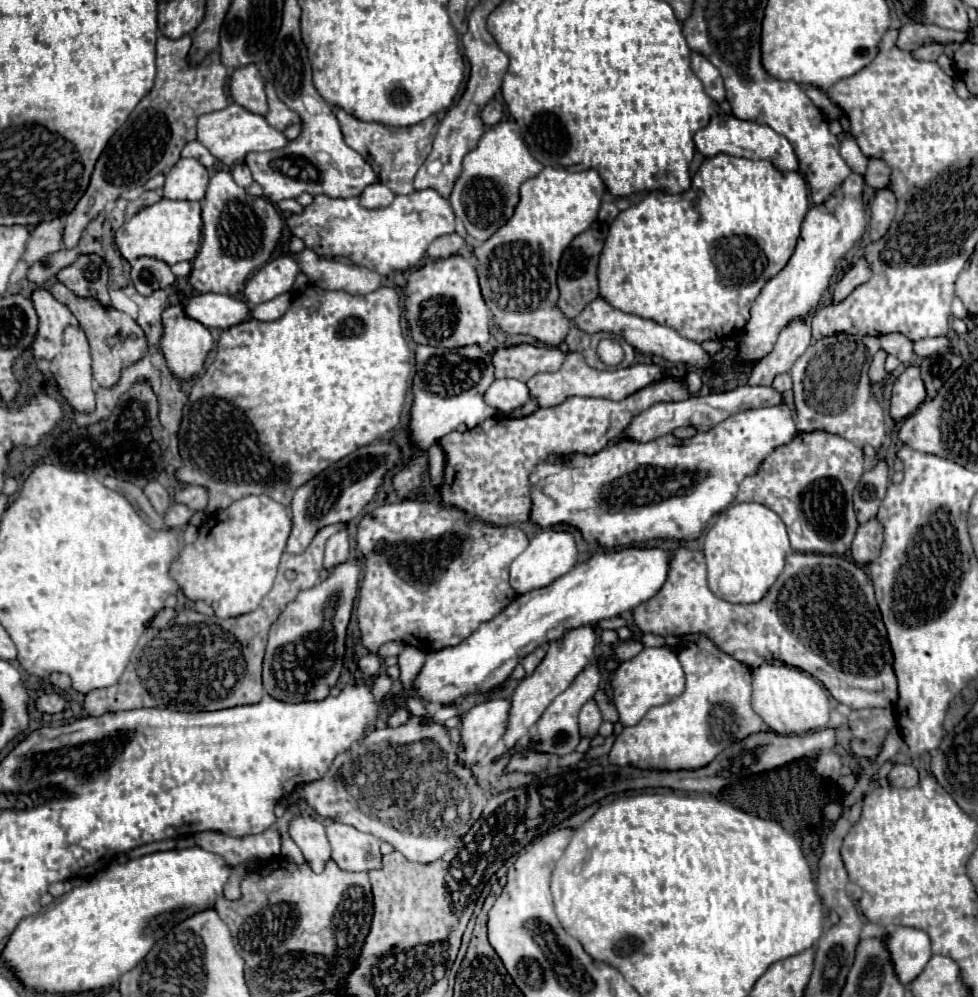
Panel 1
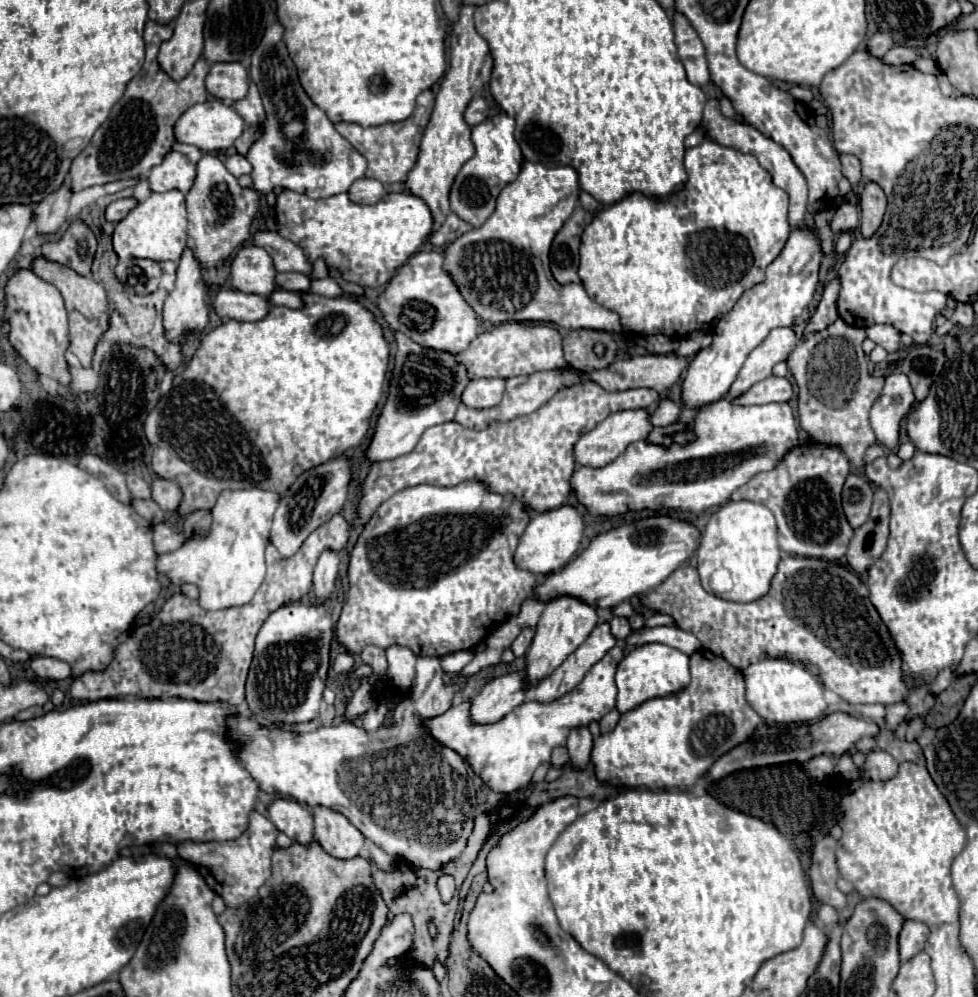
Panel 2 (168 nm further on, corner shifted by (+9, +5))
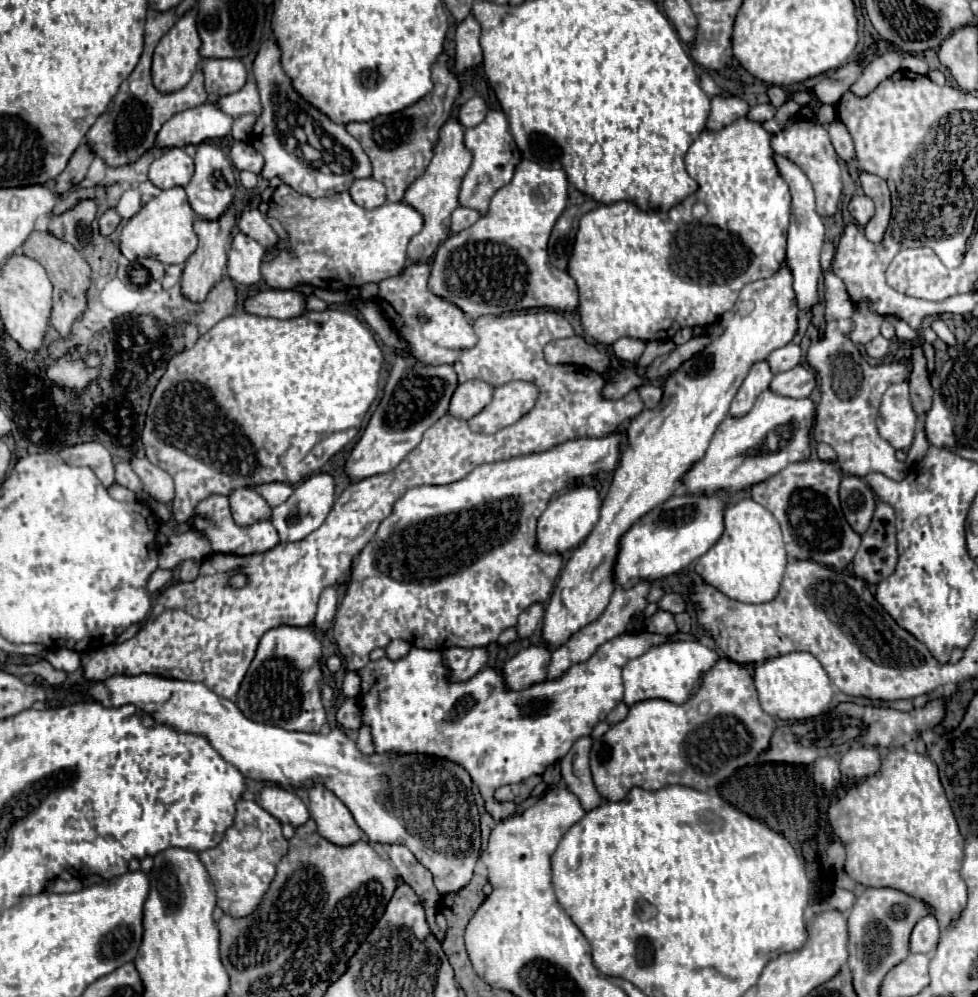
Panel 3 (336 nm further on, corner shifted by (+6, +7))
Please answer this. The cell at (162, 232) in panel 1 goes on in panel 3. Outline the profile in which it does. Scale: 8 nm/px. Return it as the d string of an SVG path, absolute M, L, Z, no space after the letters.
M168 188L162 190L156 198L152 198L142 210L130 218L120 234L120 250L128 260L136 258L156 258L162 264L182 264L198 246L198 236L192 228L194 224L194 210L188 204L184 188Z

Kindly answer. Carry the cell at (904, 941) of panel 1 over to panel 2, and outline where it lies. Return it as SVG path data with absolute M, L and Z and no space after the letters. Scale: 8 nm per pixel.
M905 920L901 934L899 934L899 956L901 962L911 960L915 954L919 954L927 942L927 926L915 920Z

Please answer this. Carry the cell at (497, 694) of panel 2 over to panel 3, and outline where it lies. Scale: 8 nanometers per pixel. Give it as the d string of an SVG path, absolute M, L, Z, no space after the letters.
M544 644L528 646L528 648L520 650L504 666L506 684L512 690L522 690L526 686L542 682L546 678L546 672L548 672L550 656L552 656L552 650L548 646L544 646Z

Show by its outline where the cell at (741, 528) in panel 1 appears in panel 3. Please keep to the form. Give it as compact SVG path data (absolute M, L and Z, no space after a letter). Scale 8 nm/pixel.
M744 498L726 508L724 526L722 538L698 558L696 574L706 584L738 602L762 604L774 600L786 568L786 550L780 526L772 512L756 504L752 498Z

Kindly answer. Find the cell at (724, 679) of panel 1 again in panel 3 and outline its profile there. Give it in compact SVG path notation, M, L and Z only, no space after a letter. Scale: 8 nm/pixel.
M720 658L720 662L704 674L700 690L686 704L678 706L668 700L638 702L630 706L630 714L626 720L614 724L600 740L592 744L590 770L594 786L598 786L596 790L608 802L622 800L632 790L632 786L658 790L662 786L682 784L704 792L724 782L738 768L758 762L760 754L770 748L774 728L774 718L766 714L758 702L758 692L752 674L738 662L732 662L730 658Z

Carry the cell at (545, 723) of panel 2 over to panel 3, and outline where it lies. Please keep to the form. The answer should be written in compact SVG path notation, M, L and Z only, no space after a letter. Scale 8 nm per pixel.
M648 630L640 632L624 632L602 646L584 662L572 664L560 678L544 680L540 684L532 684L524 690L510 690L502 678L502 672L496 668L482 668L466 682L452 682L450 670L442 660L440 650L422 650L412 646L406 656L400 660L380 658L370 660L364 668L358 670L362 678L358 704L362 714L362 726L368 726L372 732L372 742L378 754L396 752L396 754L426 754L436 758L446 758L450 762L460 764L478 786L486 812L496 820L504 820L514 814L516 804L512 802L496 802L494 792L506 784L518 784L534 774L544 774L544 770L562 760L572 748L574 740L582 736L590 736L592 728L602 722L610 710L622 702L622 668L632 658L642 656L650 648L672 642L676 636L662 636Z

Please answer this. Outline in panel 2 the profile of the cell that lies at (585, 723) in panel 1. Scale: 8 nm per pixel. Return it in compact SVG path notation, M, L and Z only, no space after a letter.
M579 726L569 732L567 748L569 748L569 756L571 756L573 764L577 768L585 768L585 764L589 762L589 756L591 756L591 748L593 748L593 736L587 730L587 726Z

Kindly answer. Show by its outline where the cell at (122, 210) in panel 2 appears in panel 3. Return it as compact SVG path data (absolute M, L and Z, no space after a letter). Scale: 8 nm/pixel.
M106 210L102 214L102 218L100 218L100 234L102 236L110 236L116 230L118 222L120 222L120 216L114 210Z

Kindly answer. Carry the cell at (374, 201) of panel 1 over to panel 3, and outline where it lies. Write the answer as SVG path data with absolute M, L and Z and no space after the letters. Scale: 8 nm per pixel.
M364 178L364 180L356 180L350 186L350 196L358 206L372 210L386 202L386 188L382 186L382 182L374 178Z

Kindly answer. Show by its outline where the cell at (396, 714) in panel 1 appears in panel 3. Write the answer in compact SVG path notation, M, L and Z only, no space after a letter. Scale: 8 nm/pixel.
M362 726L362 728L360 728L360 732L358 732L358 742L356 742L356 746L360 748L360 752L362 752L362 754L372 754L372 752L374 752L372 736L370 736L370 730L368 730L366 726Z

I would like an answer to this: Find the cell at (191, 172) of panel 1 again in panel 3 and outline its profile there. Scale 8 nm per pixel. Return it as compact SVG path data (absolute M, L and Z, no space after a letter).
M168 148L158 156L148 170L148 178L160 190L186 186L194 174L194 162L182 148Z

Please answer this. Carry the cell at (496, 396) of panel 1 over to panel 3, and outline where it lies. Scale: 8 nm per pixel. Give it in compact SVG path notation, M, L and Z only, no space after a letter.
M468 380L464 384L460 384L450 400L450 408L448 414L454 418L462 418L468 420L474 414L478 414L492 398L494 388L482 380Z

